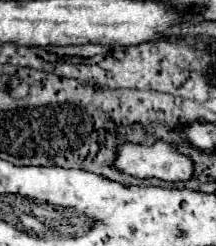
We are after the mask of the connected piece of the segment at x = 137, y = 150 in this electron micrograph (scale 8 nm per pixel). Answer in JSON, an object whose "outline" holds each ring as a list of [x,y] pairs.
{"outline":[[[155,142],[153,146],[123,144],[119,148],[115,168],[135,178],[161,178],[161,180],[189,180],[193,178],[193,164],[187,156],[175,152],[165,142]]]}

